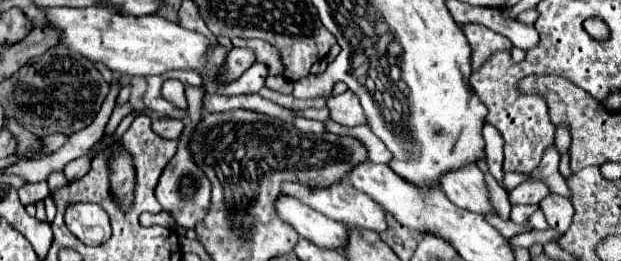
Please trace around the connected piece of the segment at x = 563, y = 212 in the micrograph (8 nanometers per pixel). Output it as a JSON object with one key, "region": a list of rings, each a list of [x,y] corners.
{"region":[[[549,194],[539,204],[539,208],[543,210],[551,228],[555,228],[561,234],[565,234],[569,230],[569,224],[571,224],[571,218],[573,218],[575,210],[573,210],[573,204],[567,198],[557,196],[557,194]]]}

